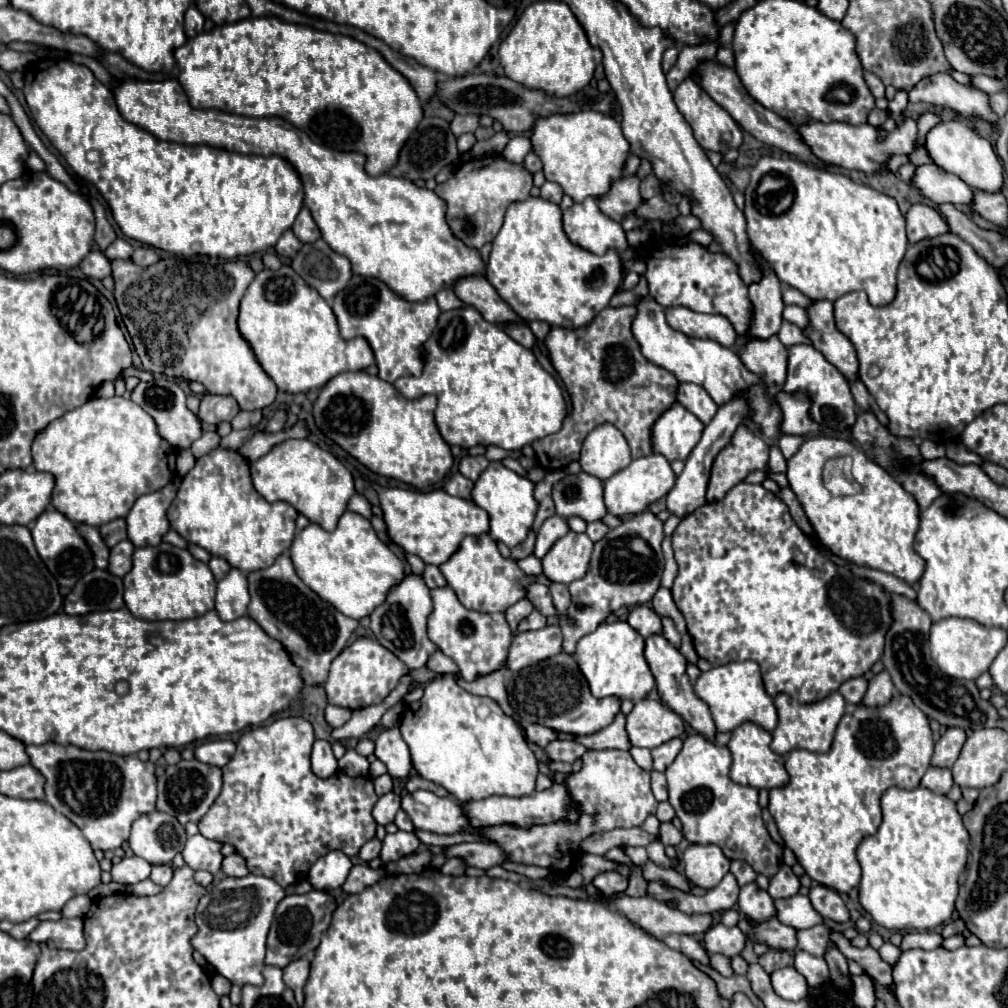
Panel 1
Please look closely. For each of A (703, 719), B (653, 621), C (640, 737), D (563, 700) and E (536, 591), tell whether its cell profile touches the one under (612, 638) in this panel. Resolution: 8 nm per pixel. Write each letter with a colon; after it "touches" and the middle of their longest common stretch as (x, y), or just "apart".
A: touches (648, 665)
B: touches (635, 630)
C: touches (641, 699)
D: touches (589, 686)
E: apart

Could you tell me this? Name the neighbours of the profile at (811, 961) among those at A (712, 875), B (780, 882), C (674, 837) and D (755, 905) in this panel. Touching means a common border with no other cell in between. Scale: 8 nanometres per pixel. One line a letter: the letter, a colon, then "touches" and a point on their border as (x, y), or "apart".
A: apart
B: apart
C: apart
D: apart

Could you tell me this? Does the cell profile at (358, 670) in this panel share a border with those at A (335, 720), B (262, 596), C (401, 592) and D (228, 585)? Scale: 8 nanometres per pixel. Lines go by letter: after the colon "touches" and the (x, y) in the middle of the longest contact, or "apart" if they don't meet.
A: touches (341, 706)
B: touches (331, 663)
C: touches (391, 653)
D: apart

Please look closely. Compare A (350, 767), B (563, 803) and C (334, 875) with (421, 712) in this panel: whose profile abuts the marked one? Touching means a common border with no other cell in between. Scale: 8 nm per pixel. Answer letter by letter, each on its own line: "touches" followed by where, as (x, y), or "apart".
A: apart
B: touches (499, 795)
C: apart

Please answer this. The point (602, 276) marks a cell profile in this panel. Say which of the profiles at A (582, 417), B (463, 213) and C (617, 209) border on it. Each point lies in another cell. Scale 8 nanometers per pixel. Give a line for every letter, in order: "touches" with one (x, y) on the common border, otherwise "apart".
A: touches (582, 327)
B: touches (504, 215)
C: apart

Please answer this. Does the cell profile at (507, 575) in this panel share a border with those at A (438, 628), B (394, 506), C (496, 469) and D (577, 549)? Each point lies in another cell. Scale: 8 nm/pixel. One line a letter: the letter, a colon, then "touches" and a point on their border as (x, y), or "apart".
A: touches (468, 607)
B: touches (459, 544)
C: touches (491, 538)
D: touches (547, 577)

